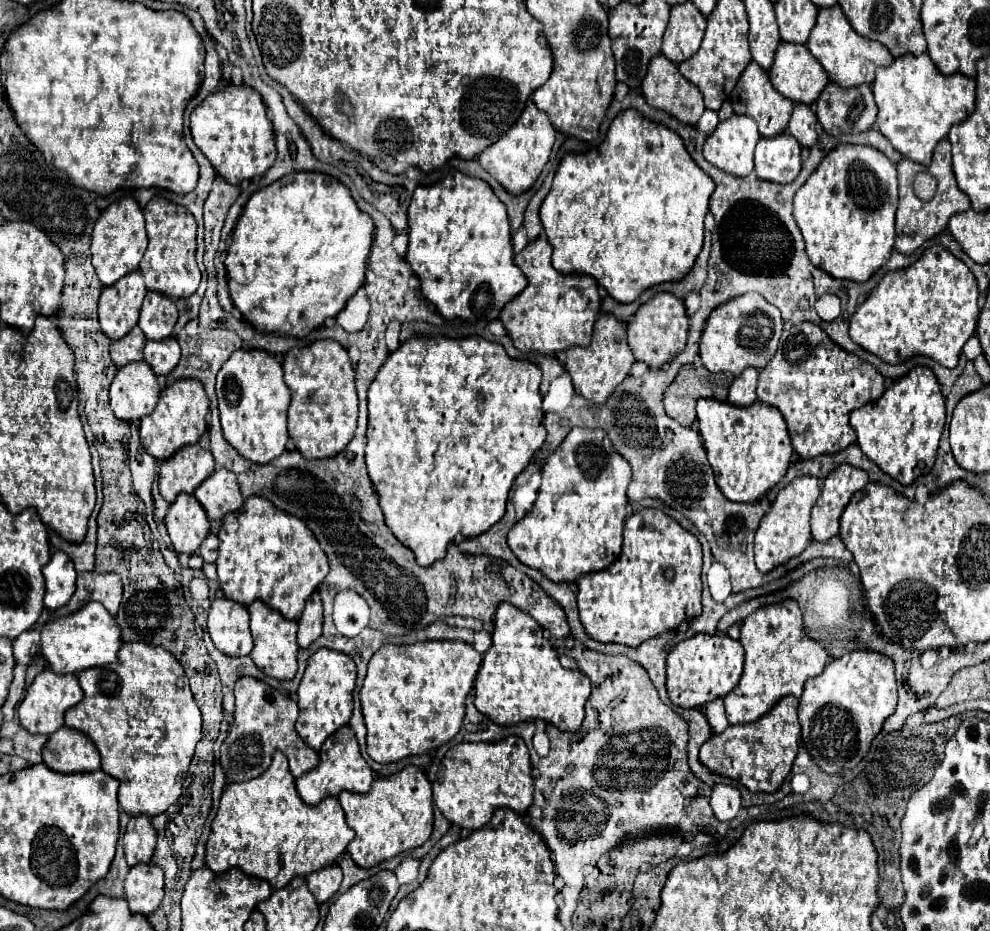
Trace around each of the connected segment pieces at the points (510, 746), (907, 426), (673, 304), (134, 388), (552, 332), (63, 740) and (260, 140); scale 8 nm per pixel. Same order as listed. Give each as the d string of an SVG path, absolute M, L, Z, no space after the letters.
M510 735L494 743L458 743L448 749L442 759L440 777L434 783L434 803L450 823L478 829L500 807L524 813L532 803L532 791L534 779L528 747L522 737Z
M914 367L910 373L896 379L880 399L850 413L850 425L858 435L858 445L864 455L902 485L910 485L916 477L932 469L944 421L944 397L936 375L928 367Z
M660 291L650 297L644 305L638 307L636 315L628 323L628 345L638 361L644 361L648 367L662 367L672 361L686 347L688 337L688 313L684 301L672 293Z
M146 361L128 363L118 369L110 385L110 407L122 421L150 415L158 403L160 387Z
M546 237L530 241L514 255L514 265L522 269L528 285L504 305L500 319L518 349L554 355L558 351L566 351L568 347L586 347L590 343L592 327L600 313L600 295L598 285L590 275L560 273L552 267L550 255L552 245Z
M60 727L44 745L44 765L60 773L98 771L100 755L88 735L70 727Z
M228 83L212 91L190 113L190 131L196 147L228 183L238 185L244 179L264 175L276 161L274 129L268 121L266 105L260 93L248 85Z

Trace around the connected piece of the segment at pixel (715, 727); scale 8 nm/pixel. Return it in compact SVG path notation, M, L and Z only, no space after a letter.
M716 697L714 701L706 703L706 705L704 705L704 713L706 713L708 723L712 725L712 731L714 731L714 733L722 733L722 731L728 727L728 719L726 719L726 713L724 713L722 697Z

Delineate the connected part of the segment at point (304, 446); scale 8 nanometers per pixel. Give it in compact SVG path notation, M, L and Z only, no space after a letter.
M320 339L306 347L290 349L286 353L282 365L284 365L284 383L288 385L288 389L292 393L292 401L290 401L290 409L288 409L288 431L290 431L290 437L296 445L296 449L306 459L334 457L354 437L356 417L358 417L358 395L354 389L354 367L348 359L346 349L332 339Z

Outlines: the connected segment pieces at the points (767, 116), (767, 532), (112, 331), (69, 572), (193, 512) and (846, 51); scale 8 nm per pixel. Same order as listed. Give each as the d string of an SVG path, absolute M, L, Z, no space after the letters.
M750 61L748 67L744 69L744 73L740 75L732 95L730 95L730 103L734 107L734 113L740 115L748 115L758 123L758 131L762 137L776 137L778 133L782 133L788 127L794 103L790 99L784 99L784 95L780 95L768 77L768 71L762 69L758 63Z
M808 475L798 477L796 481L792 481L792 485L778 491L770 511L764 515L754 535L754 555L756 555L756 565L760 571L768 573L774 567L790 561L792 557L800 555L806 549L806 545L812 541L810 511L816 505L818 497L820 497L820 481Z
M140 271L128 273L124 279L104 287L98 303L100 329L110 339L124 337L136 323L146 293L144 277Z
M64 551L52 553L52 559L42 569L42 573L44 573L44 581L46 581L44 605L50 611L64 607L76 589L76 569L74 569L70 557Z
M178 495L166 513L166 529L176 553L194 555L210 531L210 519L194 495Z
M838 5L818 11L818 21L808 37L806 47L818 59L818 63L826 69L830 81L838 83L840 87L872 83L876 67L890 65L894 61L894 57L890 55L890 51L884 45L880 45L876 41L868 41L862 35L858 35L852 29L852 25L848 25L848 19L844 17L844 13Z

